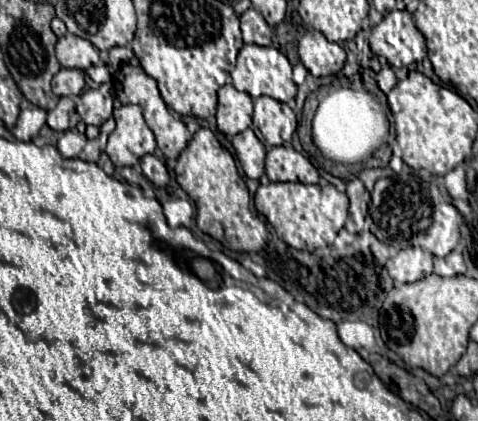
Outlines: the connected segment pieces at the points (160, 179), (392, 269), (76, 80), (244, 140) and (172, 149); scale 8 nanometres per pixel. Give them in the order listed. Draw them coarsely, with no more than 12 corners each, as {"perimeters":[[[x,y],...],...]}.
{"perimeters":[[[155,155],[141,157],[143,175],[157,187],[169,183],[163,161]],[[415,247],[399,251],[389,275],[413,283],[433,273],[433,255]],[[61,69],[53,77],[55,95],[81,95],[85,73]],[[253,129],[233,137],[233,149],[249,179],[265,173],[265,145]],[[137,63],[121,67],[117,97],[143,109],[165,159],[191,141],[157,83]]]}

